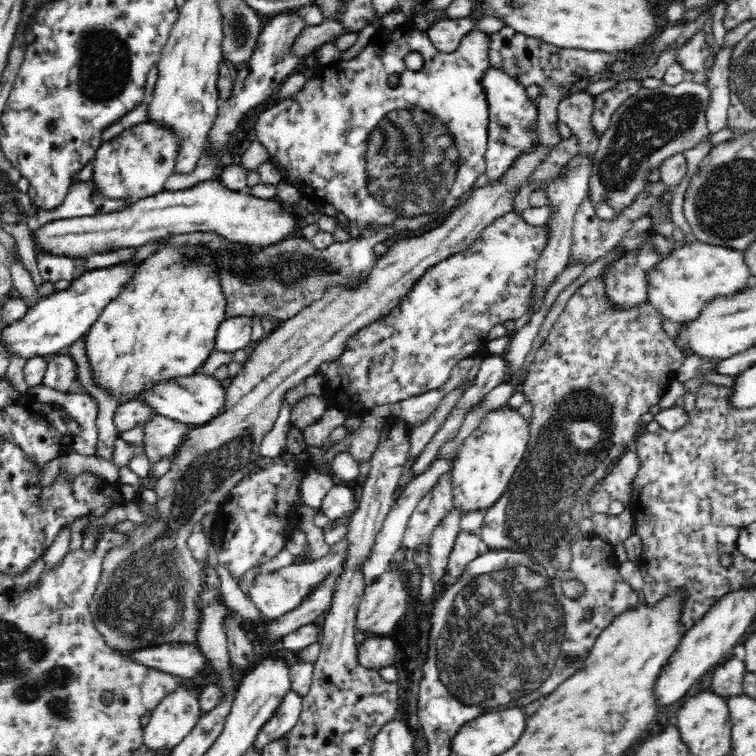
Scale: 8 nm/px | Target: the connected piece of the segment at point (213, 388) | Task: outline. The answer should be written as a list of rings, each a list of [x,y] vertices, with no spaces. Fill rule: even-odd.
[[[194,373],[190,376],[176,376],[168,380],[158,380],[148,384],[148,388],[136,394],[138,402],[150,408],[152,414],[166,417],[168,420],[182,422],[188,426],[203,426],[222,412],[225,388],[213,375]]]

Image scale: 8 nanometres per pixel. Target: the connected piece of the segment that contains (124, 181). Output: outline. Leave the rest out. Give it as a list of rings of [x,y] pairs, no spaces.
[[[148,121],[138,123],[98,147],[91,184],[112,200],[132,201],[158,194],[165,190],[166,178],[174,173],[176,150],[178,139],[174,131]]]

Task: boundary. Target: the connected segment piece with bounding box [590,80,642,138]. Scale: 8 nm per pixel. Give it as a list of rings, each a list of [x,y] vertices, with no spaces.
[[[628,80],[593,96],[594,110],[590,118],[590,127],[598,138],[607,132],[615,112],[625,100],[632,98],[640,88],[642,86],[639,80]]]

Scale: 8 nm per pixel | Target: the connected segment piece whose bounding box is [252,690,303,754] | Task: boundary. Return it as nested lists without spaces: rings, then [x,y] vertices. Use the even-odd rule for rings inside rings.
[[[294,691],[287,692],[280,700],[278,708],[270,716],[270,720],[263,724],[262,730],[258,732],[252,749],[261,754],[261,750],[270,742],[285,736],[296,724],[298,724],[302,712],[302,697]]]

